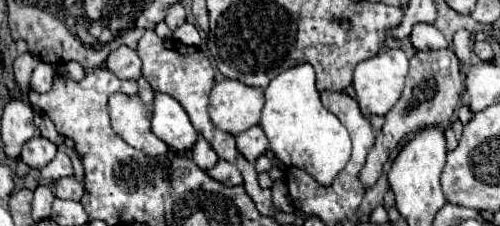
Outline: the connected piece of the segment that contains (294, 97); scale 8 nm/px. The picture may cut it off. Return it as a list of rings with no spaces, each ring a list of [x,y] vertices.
[[[299,64],[269,82],[265,88],[265,108],[259,126],[263,128],[273,154],[285,166],[307,170],[321,186],[329,186],[337,172],[345,168],[351,156],[351,138],[347,128],[319,100],[315,88],[315,70],[311,64]]]

